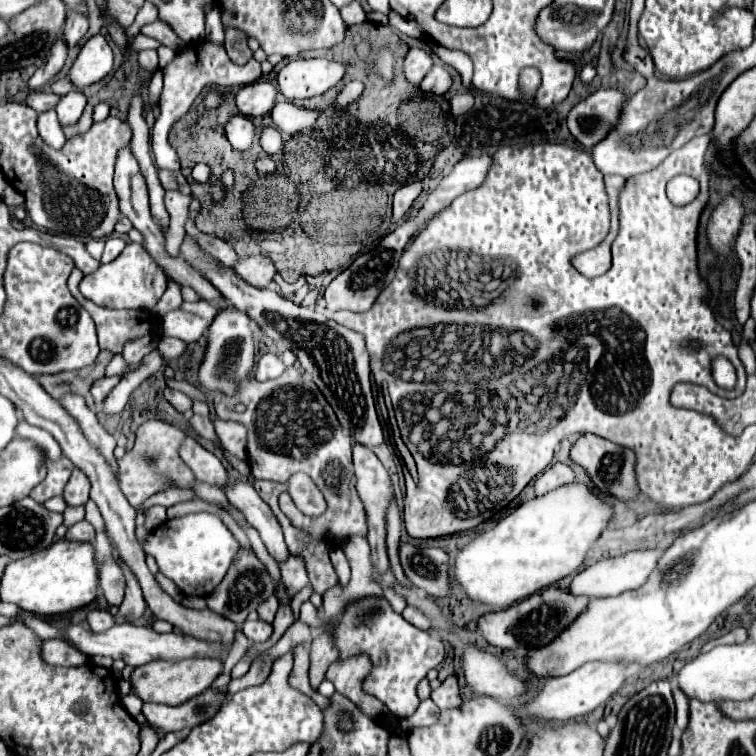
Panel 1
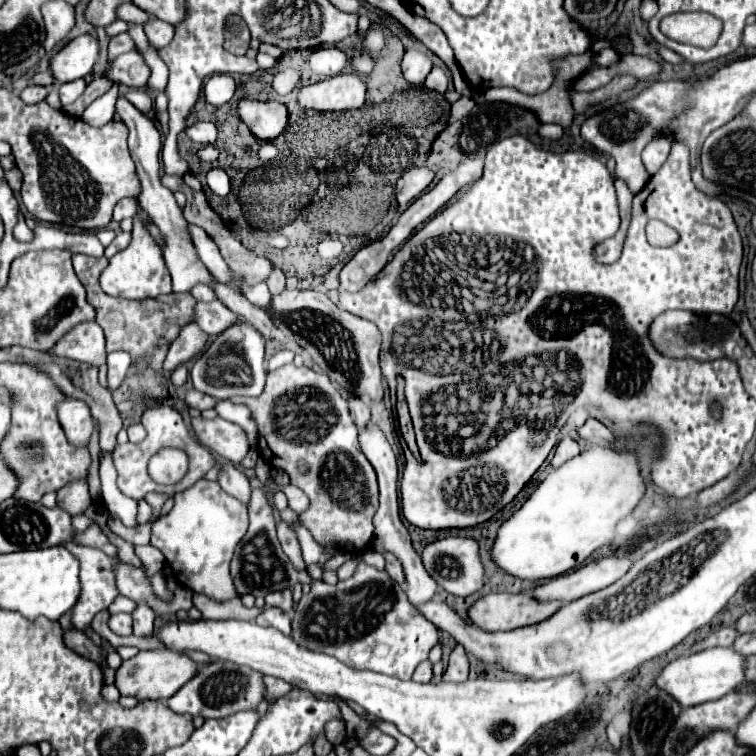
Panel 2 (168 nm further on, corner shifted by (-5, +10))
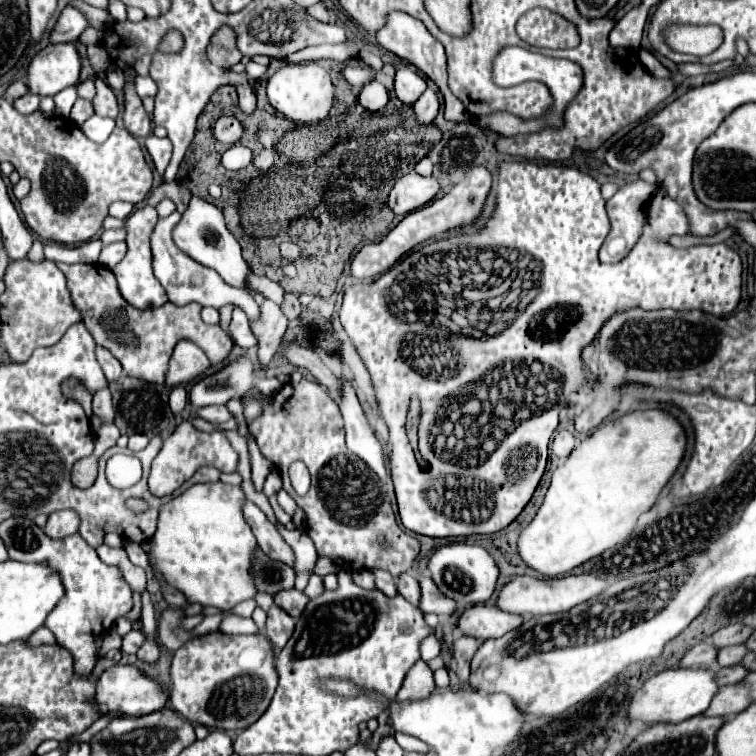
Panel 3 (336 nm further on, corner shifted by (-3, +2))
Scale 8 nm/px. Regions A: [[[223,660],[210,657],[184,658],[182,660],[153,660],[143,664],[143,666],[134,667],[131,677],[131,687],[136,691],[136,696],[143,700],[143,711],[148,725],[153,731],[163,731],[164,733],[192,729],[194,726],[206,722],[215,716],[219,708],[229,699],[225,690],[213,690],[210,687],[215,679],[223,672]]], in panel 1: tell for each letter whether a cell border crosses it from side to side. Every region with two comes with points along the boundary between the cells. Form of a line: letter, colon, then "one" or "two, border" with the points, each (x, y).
A: two, border (209, 687), (176, 705), (155, 701), (145, 701), (143, 703)

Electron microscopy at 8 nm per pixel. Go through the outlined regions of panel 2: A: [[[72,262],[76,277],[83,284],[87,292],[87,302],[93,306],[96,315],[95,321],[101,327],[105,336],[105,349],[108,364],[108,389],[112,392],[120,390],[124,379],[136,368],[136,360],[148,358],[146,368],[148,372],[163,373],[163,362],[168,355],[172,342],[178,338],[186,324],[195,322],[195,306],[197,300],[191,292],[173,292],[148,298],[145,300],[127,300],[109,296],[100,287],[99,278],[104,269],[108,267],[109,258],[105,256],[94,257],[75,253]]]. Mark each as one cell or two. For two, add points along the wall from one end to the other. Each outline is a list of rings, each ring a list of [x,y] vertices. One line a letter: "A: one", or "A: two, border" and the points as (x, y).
A: two, border (107, 353), (115, 350), (126, 351), (130, 355), (130, 366), (132, 368)

